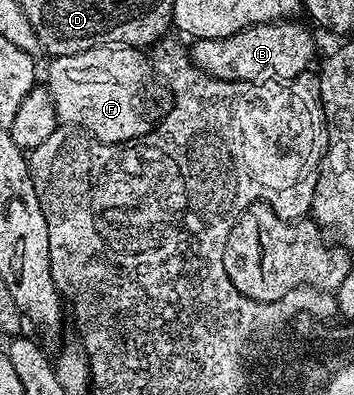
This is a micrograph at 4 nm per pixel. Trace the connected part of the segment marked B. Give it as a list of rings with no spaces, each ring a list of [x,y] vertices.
[[[297,19],[277,20],[274,24],[257,24],[251,28],[242,28],[228,38],[194,40],[188,48],[190,58],[196,67],[204,70],[204,74],[212,78],[239,80],[253,84],[260,84],[267,80],[294,82],[297,81],[297,76],[314,60],[314,36],[304,25],[298,23]]]

